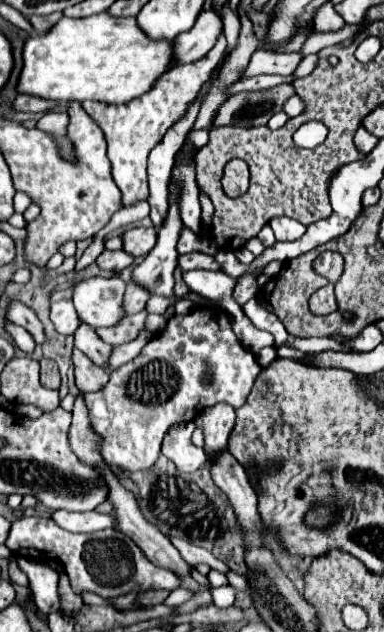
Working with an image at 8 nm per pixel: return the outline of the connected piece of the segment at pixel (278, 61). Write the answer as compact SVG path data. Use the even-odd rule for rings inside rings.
M257 49L251 57L251 65L243 77L253 77L261 73L279 73L279 75L293 75L297 65L301 63L301 53L267 53Z

